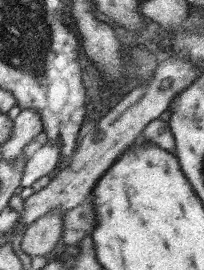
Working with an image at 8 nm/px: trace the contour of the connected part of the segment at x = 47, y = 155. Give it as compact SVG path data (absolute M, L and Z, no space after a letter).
M47 141L27 161L23 173L22 187L32 187L41 177L47 176L61 167L61 148L54 141Z

